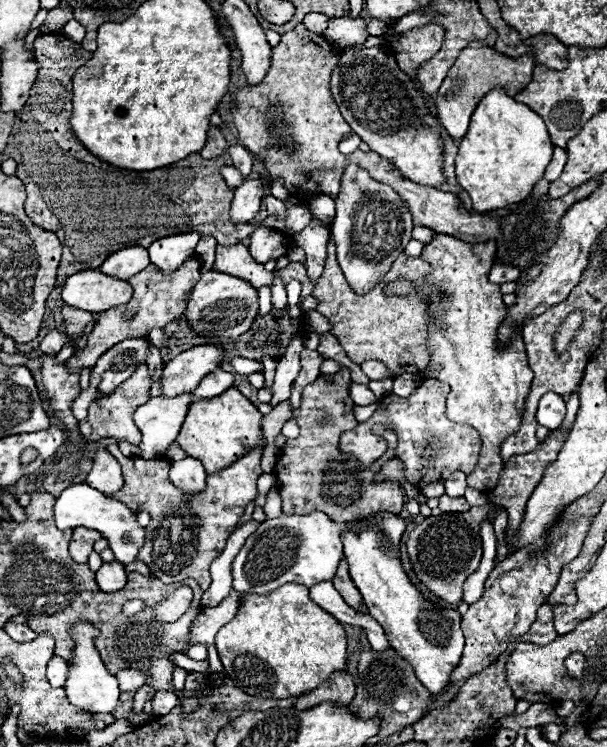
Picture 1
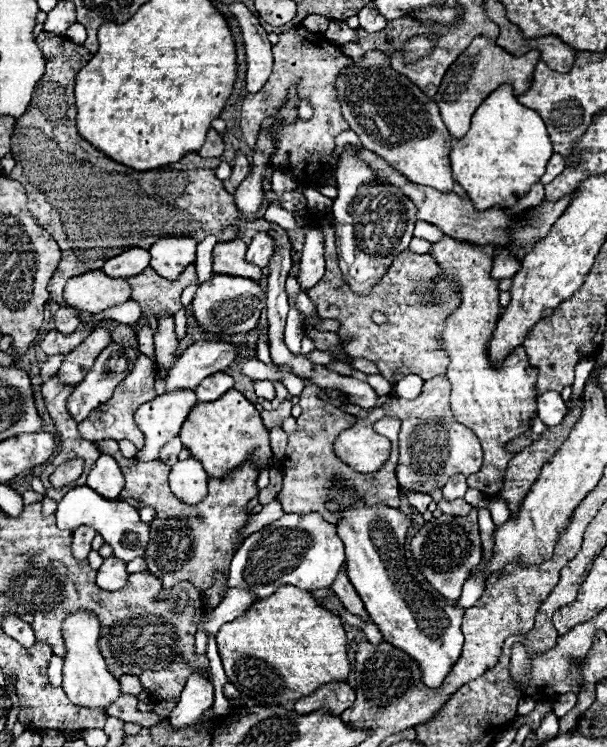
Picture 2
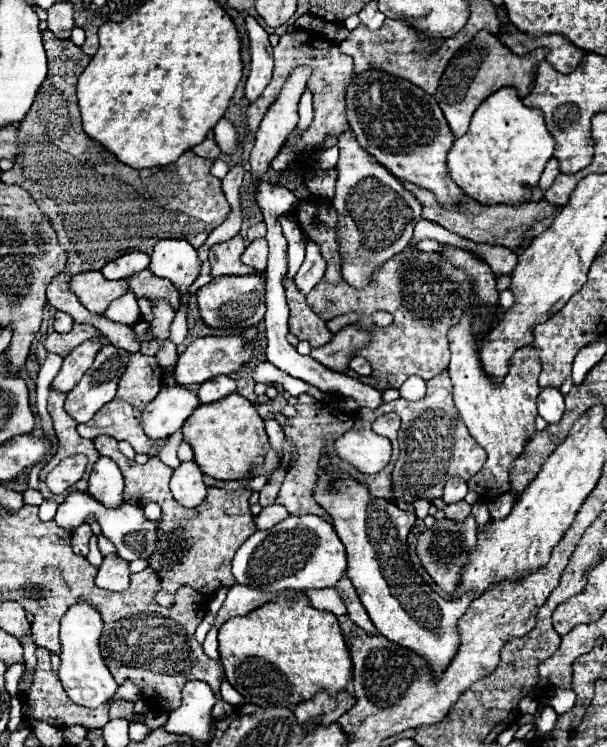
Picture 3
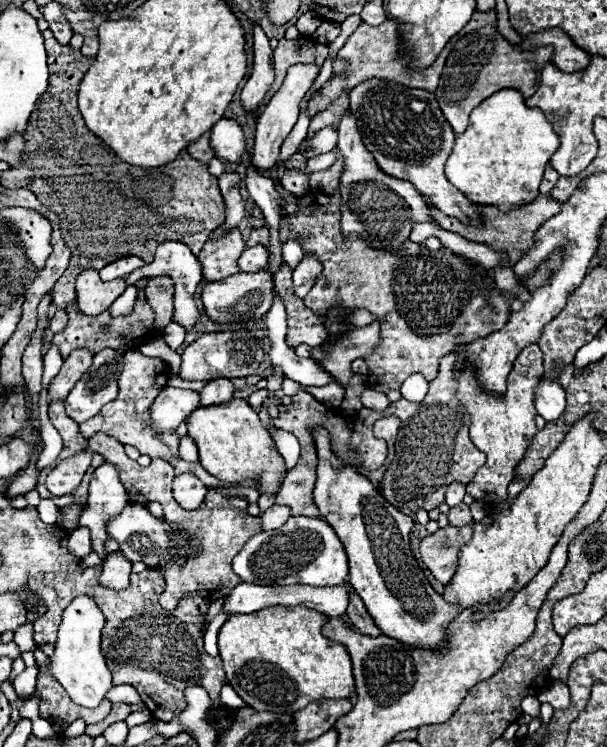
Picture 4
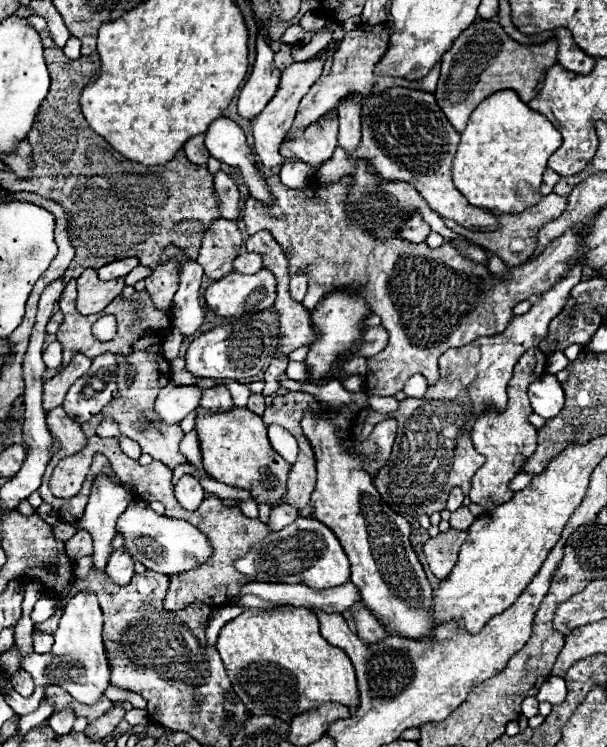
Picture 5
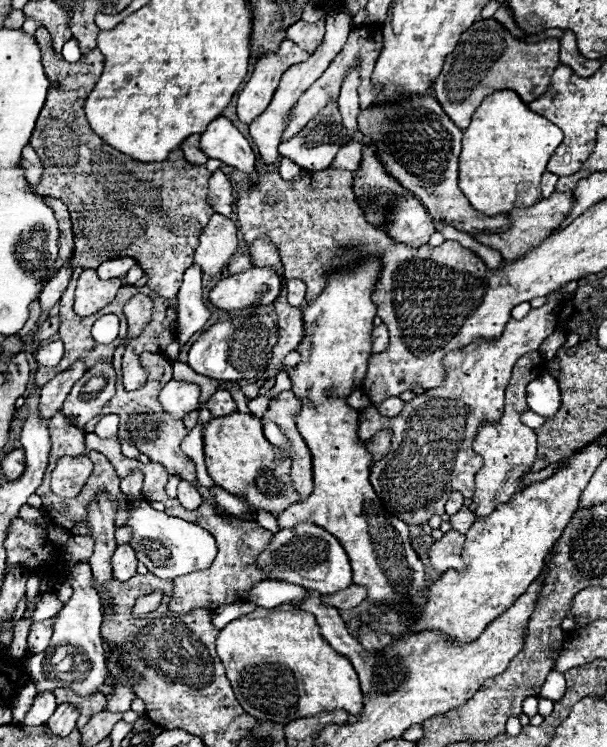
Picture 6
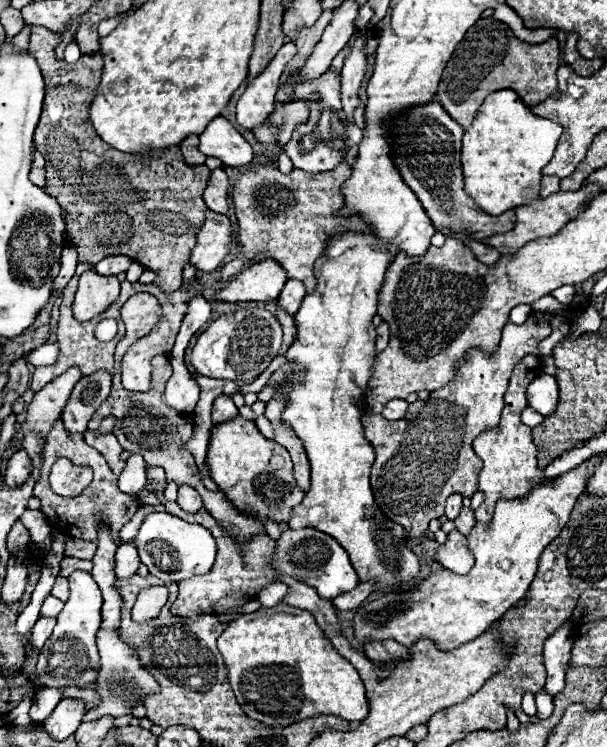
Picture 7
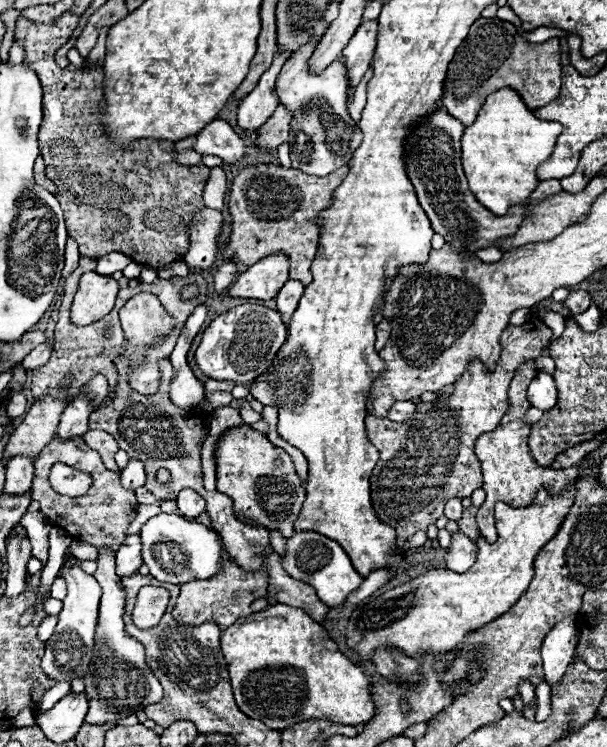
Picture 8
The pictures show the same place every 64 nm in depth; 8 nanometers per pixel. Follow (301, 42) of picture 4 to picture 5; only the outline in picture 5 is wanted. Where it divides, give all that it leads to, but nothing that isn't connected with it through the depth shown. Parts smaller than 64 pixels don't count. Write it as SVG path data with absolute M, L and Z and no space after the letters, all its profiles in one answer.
M282 44L280 52L276 52L276 58L274 58L274 62L276 62L276 66L278 66L280 70L284 70L286 66L290 66L290 64L294 62L294 60L292 60L292 54L290 54L290 46Z

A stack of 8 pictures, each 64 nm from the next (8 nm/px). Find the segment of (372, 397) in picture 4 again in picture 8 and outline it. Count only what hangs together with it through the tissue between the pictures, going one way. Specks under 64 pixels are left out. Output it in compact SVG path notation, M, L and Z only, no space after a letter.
M396 402L390 412L388 418L392 422L404 422L404 420L412 420L412 416L416 414L416 404L414 402Z

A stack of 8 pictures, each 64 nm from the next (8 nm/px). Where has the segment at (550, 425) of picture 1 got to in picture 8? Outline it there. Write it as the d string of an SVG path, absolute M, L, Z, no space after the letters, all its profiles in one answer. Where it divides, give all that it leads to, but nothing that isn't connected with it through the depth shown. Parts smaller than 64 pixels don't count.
M538 372L532 380L532 384L528 386L528 400L534 408L540 410L550 410L556 404L558 398L558 390L554 386L554 378L550 374Z

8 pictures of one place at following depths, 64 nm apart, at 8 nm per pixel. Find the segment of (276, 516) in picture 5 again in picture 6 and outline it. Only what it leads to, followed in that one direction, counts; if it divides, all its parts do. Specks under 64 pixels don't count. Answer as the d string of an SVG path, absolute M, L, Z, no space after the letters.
M360 256L356 262L350 262L342 266L340 270L332 270L326 276L326 286L322 294L316 300L310 300L302 308L302 320L304 320L304 344L296 348L300 354L300 362L294 366L292 372L288 372L288 378L292 380L292 392L300 396L302 408L296 414L296 426L298 432L304 436L310 454L312 454L312 470L314 470L314 492L300 504L292 504L286 512L278 516L280 528L294 528L300 522L312 522L332 536L344 546L344 550L350 556L352 572L354 572L354 584L368 588L368 598L378 604L404 604L410 600L410 604L424 604L422 590L426 588L424 582L424 566L420 558L416 556L414 548L408 540L408 526L398 520L396 516L386 514L382 510L382 504L368 480L368 470L372 462L372 454L366 450L364 440L358 436L358 410L348 406L346 398L362 388L368 358L372 356L372 318L376 316L376 304L372 302L372 292L376 286L376 280L380 278L380 260L374 256Z

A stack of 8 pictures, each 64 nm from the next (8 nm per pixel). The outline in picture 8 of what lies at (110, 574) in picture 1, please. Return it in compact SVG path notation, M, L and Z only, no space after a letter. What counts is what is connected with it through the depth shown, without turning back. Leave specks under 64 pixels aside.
M138 534L126 536L126 540L122 542L122 546L116 552L116 572L118 576L132 576L138 572L138 568L142 566L142 542Z

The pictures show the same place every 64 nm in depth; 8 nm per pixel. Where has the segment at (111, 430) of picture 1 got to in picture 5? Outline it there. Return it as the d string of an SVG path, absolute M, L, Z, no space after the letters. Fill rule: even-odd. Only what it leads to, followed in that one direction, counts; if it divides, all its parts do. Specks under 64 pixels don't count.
M146 350L134 352L132 356L122 356L120 360L122 362L118 364L118 398L114 398L108 406L104 406L98 416L94 416L86 424L82 424L84 434L92 436L96 426L106 416L112 416L112 418L116 418L116 422L120 426L120 432L126 438L136 440L144 454L150 454L154 460L164 462L170 470L174 470L180 464L188 464L188 460L178 450L178 444L184 438L184 432L182 432L180 424L164 424L160 420L160 416L156 416L156 410L154 410L154 400L156 400L160 388L164 388L170 382L170 362L164 356L150 354ZM128 364L132 364L136 368L136 378L134 378L132 386L126 386L126 368L128 368Z

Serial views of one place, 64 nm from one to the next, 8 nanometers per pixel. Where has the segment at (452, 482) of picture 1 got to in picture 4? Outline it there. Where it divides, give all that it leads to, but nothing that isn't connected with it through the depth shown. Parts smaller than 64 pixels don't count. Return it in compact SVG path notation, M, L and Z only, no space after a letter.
M454 482L452 486L448 486L448 492L446 492L446 504L454 508L456 504L460 504L460 502L464 500L464 496L466 496L466 486Z

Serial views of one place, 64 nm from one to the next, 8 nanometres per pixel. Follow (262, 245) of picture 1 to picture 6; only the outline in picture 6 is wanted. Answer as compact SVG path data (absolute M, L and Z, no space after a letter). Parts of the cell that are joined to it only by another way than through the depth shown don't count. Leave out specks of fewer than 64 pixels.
M234 256L232 260L230 260L230 264L228 264L228 274L238 274L238 272L244 272L244 270L248 270L248 268L252 268L254 264L252 264L252 258L250 256Z

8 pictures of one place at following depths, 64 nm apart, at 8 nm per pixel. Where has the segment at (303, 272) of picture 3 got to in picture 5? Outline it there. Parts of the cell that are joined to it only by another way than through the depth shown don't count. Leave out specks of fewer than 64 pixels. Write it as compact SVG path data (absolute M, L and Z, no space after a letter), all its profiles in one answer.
M296 274L290 278L290 296L292 300L296 302L302 302L304 294L306 294L306 288L308 288L308 280L306 280L306 274Z

